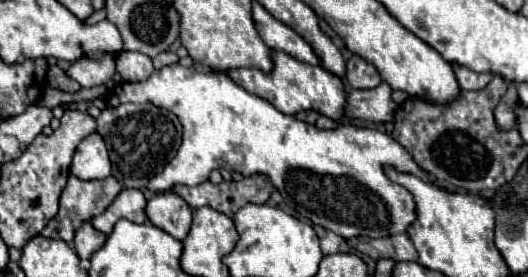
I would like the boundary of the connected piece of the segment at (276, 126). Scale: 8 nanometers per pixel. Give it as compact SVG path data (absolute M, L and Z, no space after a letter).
M179 63L167 65L159 71L153 71L153 75L147 81L137 81L129 83L123 81L115 85L107 97L107 107L117 107L119 103L147 103L151 101L157 107L169 109L175 113L183 125L183 141L181 147L169 165L165 165L163 173L153 177L149 181L147 189L151 193L167 191L173 189L175 185L199 185L209 179L209 173L213 169L233 169L239 171L241 175L253 175L253 173L265 173L277 187L277 191L283 195L285 203L295 207L297 213L305 219L309 219L315 225L321 225L343 239L351 237L369 237L369 239L379 239L379 237L391 237L399 233L407 233L409 225L417 219L415 211L415 201L413 195L389 181L385 175L385 167L393 167L399 173L411 173L417 175L419 179L425 179L427 183L433 183L431 175L421 169L397 141L393 141L391 135L385 135L375 129L361 129L351 123L339 125L337 129L325 131L317 129L315 125L297 121L295 117L289 117L281 111L277 111L269 101L245 91L239 87L229 75L223 73L197 73L193 67L185 69Z

